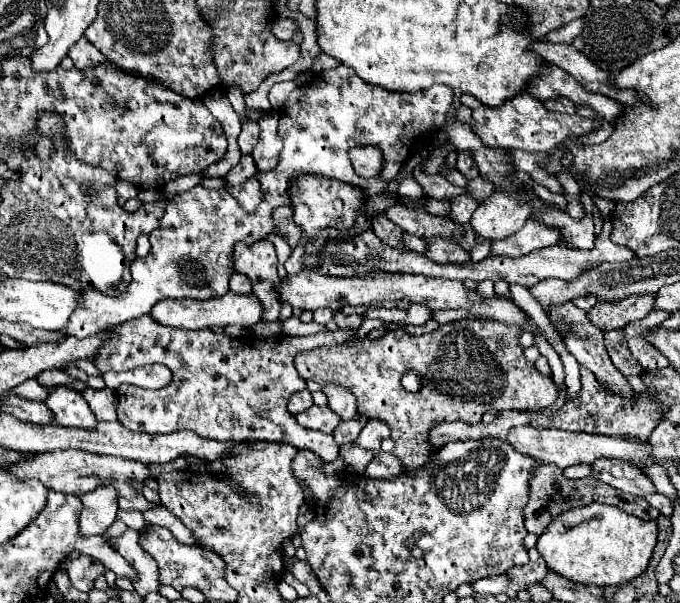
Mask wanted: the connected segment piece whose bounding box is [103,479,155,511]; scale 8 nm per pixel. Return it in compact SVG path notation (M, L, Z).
M107 479L103 481L103 485L113 485L117 489L117 495L119 495L119 507L121 509L137 509L137 511L147 511L151 507L155 507L153 503L145 501L143 495L139 495L135 489L131 489L127 483L123 481L117 481L117 479Z

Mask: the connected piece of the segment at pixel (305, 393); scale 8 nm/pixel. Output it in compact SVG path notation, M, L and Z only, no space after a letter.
M303 389L303 391L295 393L295 395L291 395L291 399L289 399L289 413L291 413L291 415L297 415L297 413L309 409L311 405L313 405L311 391L309 391L309 389Z

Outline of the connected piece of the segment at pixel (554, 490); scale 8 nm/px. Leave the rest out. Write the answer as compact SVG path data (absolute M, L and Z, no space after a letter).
M555 465L535 467L529 483L531 483L531 493L529 493L529 505L525 511L525 527L529 533L535 533L535 535L541 535L549 527L549 523L555 521L555 517L559 513L565 513L565 511L575 509L575 507L585 507L591 503L615 505L615 507L619 507L619 509L623 509L623 511L627 511L627 513L631 513L643 521L651 521L651 519L657 519L661 515L659 509L651 507L645 499L639 499L635 495L623 495L623 491L615 491L613 487L607 487L605 483L599 483L593 477L571 481L571 479L563 477L563 471Z

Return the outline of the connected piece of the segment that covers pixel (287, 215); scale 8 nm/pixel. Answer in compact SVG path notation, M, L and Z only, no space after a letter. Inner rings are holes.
M277 207L273 211L273 221L277 233L291 245L297 247L301 241L301 229L293 223L293 209L291 207Z

